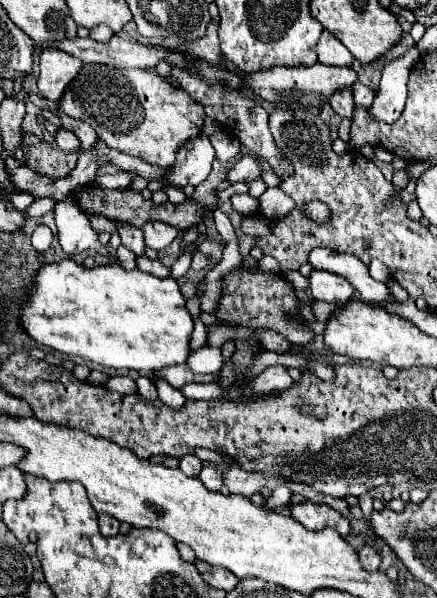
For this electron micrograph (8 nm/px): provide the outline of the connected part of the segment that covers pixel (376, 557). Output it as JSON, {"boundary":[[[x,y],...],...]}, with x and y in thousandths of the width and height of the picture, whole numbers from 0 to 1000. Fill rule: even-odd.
{"boundary":[[[828,913],[828,920],[819,926],[824,926],[824,940],[838,953],[865,953],[865,946],[874,943],[870,926],[847,913]]]}

